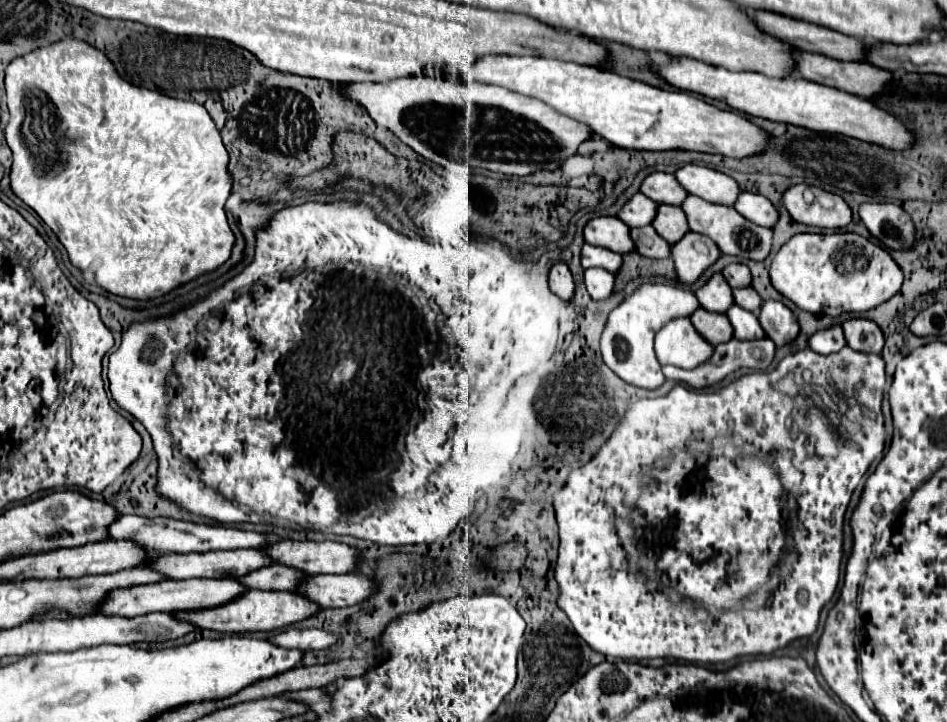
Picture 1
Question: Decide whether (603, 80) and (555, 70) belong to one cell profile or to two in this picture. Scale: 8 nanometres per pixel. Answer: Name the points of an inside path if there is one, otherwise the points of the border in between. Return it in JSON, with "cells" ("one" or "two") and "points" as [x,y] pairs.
{"cells":"one","points":[[579,74]]}

